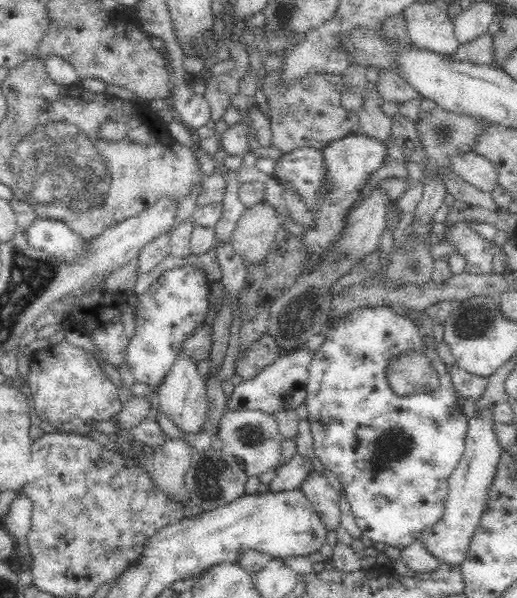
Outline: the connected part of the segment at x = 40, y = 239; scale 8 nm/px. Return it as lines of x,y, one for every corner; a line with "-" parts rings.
37,217
24,232
30,246
68,262
81,258
85,252
87,240
53,218

